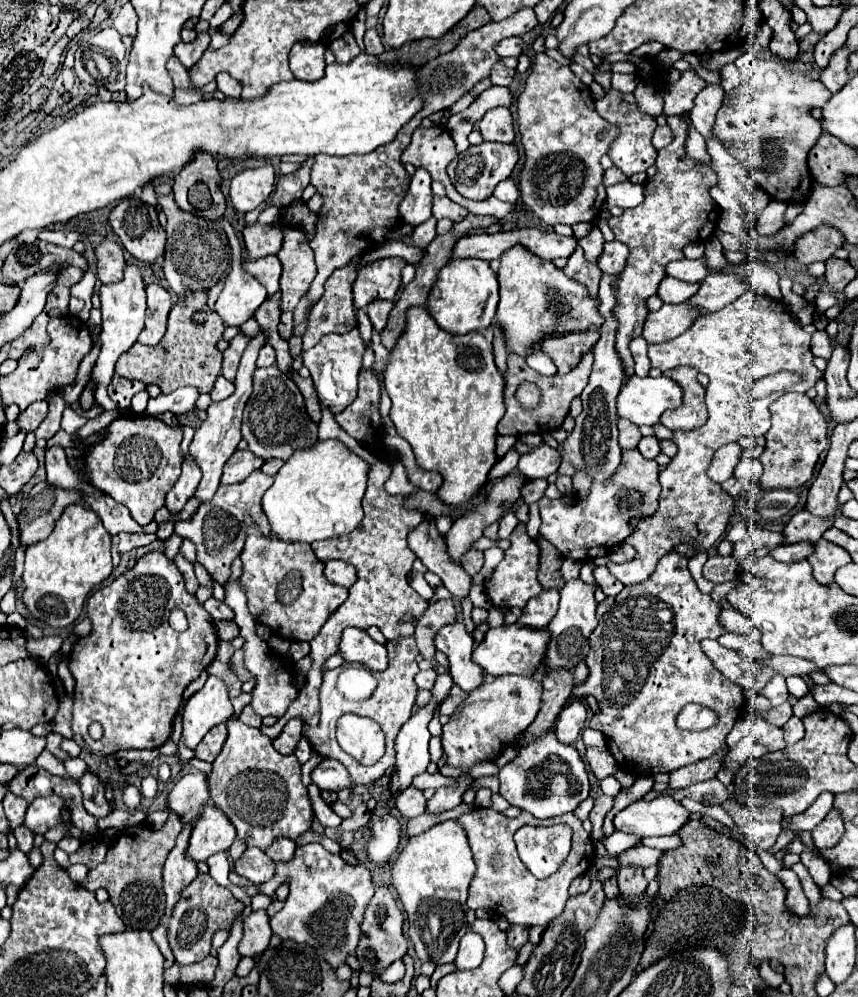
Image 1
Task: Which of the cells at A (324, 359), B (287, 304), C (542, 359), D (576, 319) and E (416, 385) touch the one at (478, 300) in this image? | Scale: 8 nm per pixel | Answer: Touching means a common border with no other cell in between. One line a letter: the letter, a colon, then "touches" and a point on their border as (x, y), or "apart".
A: apart
B: apart
C: apart
D: touches (498, 297)
E: touches (448, 330)

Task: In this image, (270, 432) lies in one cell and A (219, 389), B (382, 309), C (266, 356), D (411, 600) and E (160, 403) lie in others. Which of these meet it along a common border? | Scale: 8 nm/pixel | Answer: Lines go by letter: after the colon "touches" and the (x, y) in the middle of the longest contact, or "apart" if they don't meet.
A: apart
B: apart
C: touches (265, 367)
D: touches (317, 431)
E: apart

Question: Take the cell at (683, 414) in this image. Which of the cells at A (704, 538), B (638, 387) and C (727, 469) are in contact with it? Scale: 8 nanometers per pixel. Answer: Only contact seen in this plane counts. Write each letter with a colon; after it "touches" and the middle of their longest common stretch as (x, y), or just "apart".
A: touches (705, 421)
B: touches (681, 397)
C: apart

